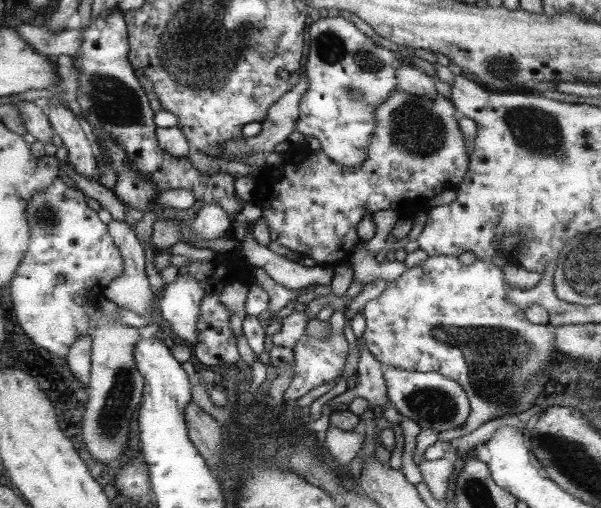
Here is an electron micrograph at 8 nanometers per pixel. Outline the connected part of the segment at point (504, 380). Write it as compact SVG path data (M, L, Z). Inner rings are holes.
M453 255L428 256L416 267L409 268L397 280L384 284L385 290L363 307L366 328L362 333L371 355L383 365L397 369L441 373L457 381L470 401L470 414L461 429L441 431L438 439L448 441L467 435L481 424L500 417L515 415L536 406L537 397L551 383L551 358L555 355L554 327L529 321L522 309L507 299L508 283L502 269L493 261L475 260L465 266Z

